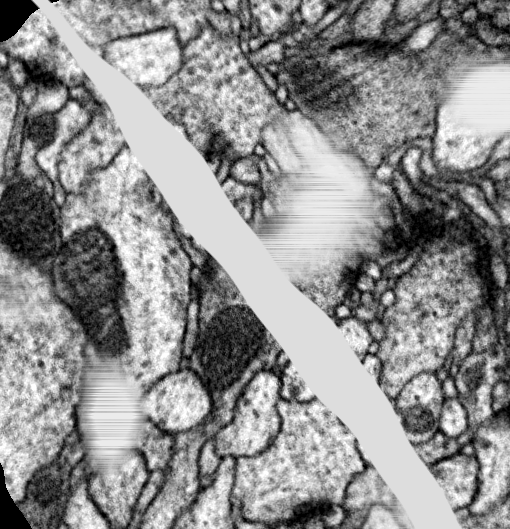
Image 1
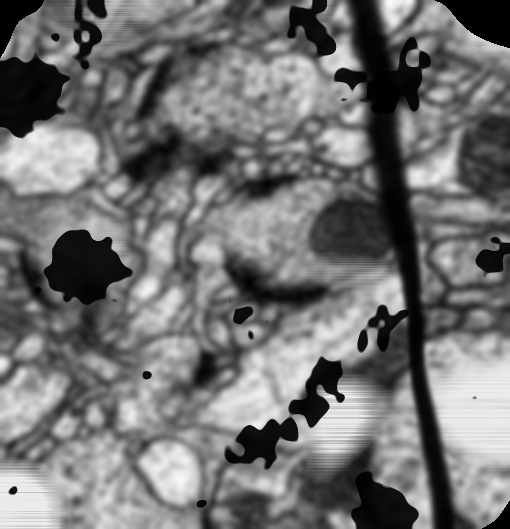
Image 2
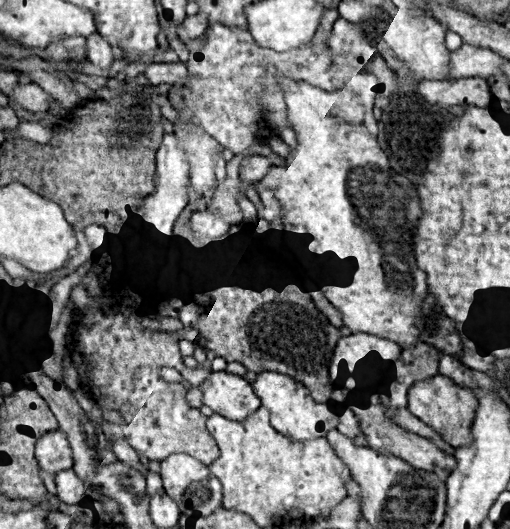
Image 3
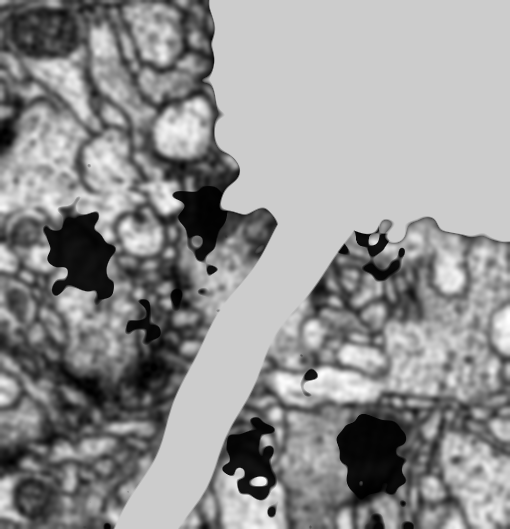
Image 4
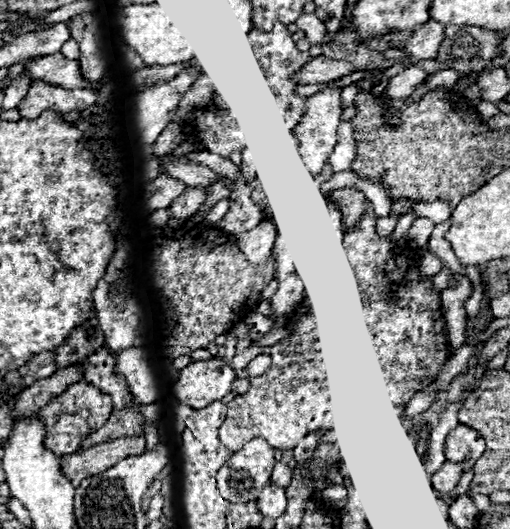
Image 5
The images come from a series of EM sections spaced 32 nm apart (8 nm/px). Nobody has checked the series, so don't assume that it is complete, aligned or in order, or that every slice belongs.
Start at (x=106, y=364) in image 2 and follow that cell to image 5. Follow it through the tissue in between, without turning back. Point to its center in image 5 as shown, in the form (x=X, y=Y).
(x=322, y=70)

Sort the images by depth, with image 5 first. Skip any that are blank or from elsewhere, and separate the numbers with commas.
5, 2, 3, 1, 4

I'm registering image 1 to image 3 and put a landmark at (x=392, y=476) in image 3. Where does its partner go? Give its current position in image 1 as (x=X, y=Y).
(x=192, y=527)

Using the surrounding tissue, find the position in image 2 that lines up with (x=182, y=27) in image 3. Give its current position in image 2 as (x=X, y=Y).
(x=85, y=412)

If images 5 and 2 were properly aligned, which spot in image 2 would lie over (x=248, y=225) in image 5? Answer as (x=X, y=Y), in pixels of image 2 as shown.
(x=208, y=267)

